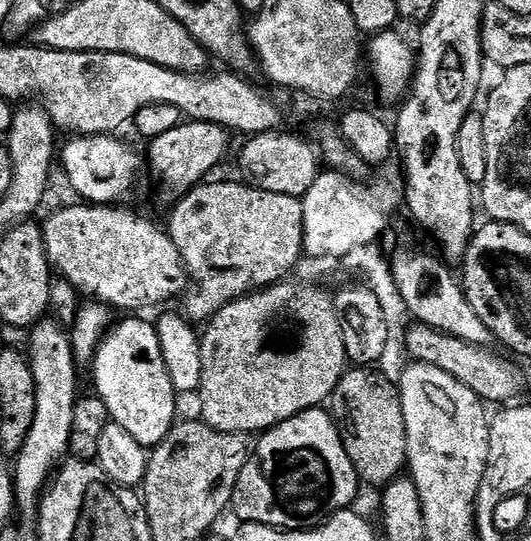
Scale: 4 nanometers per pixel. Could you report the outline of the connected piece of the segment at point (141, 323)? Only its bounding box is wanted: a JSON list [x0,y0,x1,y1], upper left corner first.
[94,317,177,448]

